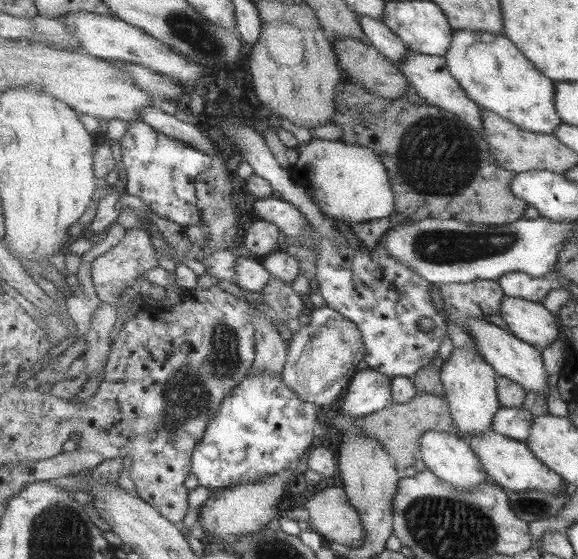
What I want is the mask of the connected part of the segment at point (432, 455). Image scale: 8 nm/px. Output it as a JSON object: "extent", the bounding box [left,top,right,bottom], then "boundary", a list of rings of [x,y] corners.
{"extent":[419,430,489,491],"boundary":[[[427,430],[420,436],[419,446],[419,456],[426,468],[432,470],[439,478],[448,483],[471,491],[478,484],[489,480],[487,471],[480,458],[475,454],[468,437],[457,431],[437,432]]]}

